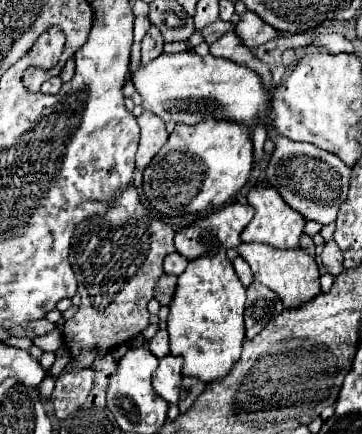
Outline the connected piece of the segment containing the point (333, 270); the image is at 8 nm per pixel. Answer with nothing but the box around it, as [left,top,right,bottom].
[321,240,343,276]

